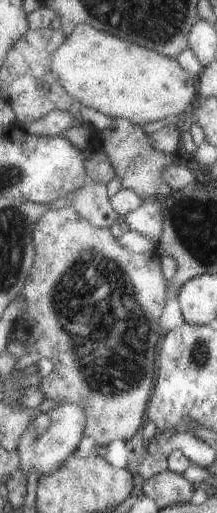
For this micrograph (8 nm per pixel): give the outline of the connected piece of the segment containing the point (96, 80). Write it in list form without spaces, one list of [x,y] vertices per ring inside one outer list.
[[[76,23],[72,32],[65,36],[62,44],[54,49],[50,55],[49,69],[60,88],[63,88],[63,91],[78,104],[94,108],[110,119],[126,119],[138,126],[166,118],[166,116],[175,118],[185,116],[196,100],[196,80],[188,76],[188,73],[176,64],[176,60],[146,48],[140,48],[126,40],[120,40],[86,23]]]

